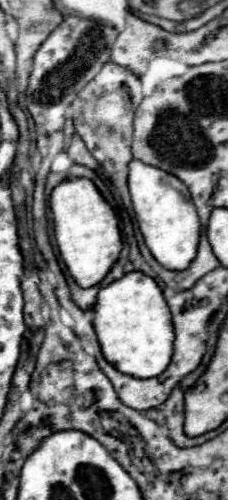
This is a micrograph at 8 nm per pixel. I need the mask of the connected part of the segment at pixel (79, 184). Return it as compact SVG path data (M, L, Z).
M71 177L61 181L49 197L49 207L55 223L55 243L67 271L79 287L93 287L103 281L111 265L121 253L121 233L113 209L97 191L91 179Z

